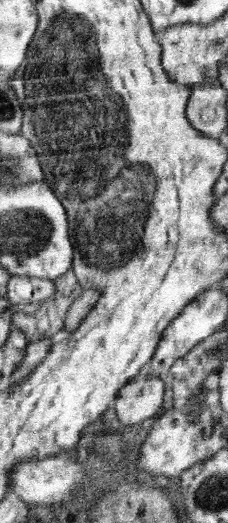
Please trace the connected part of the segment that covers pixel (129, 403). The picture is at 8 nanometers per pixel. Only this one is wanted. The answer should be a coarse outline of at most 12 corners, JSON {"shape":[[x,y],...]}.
{"shape":[[138,374],[114,403],[124,425],[161,414],[163,376]]}

